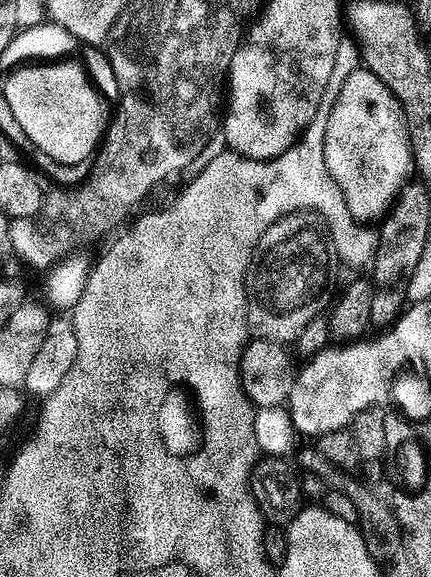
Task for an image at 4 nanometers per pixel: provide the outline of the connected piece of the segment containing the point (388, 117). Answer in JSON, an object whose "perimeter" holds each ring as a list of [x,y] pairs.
{"perimeter":[[[356,68],[342,86],[335,89],[336,101],[326,112],[324,157],[330,178],[338,182],[350,214],[361,222],[379,221],[388,215],[401,189],[414,172],[412,143],[404,111],[392,91],[369,68]]]}

